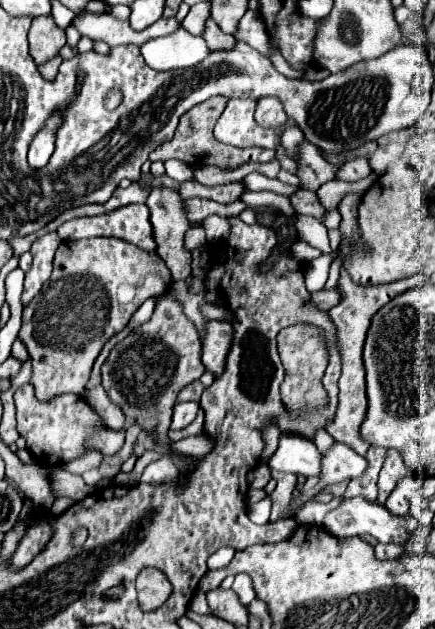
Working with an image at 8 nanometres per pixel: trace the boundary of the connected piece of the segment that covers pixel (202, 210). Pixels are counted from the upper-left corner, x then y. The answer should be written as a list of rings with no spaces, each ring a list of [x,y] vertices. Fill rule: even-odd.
[[[190,198],[184,201],[187,219],[191,222],[202,223],[202,220],[210,214],[232,214],[238,216],[242,210],[246,210],[248,206],[243,201],[232,202],[232,204],[218,204],[212,200],[204,200],[204,198]]]

